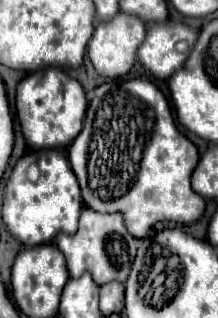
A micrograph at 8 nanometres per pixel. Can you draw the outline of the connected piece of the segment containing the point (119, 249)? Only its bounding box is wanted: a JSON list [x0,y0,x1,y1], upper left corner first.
[57,207,135,285]

